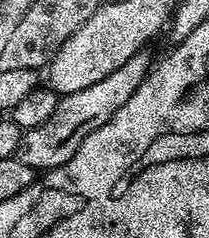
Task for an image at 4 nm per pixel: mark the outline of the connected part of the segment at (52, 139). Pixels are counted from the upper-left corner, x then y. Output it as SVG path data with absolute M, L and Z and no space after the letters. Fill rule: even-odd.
M142 51L131 55L131 59L123 63L123 67L111 71L107 79L99 79L99 83L83 87L83 91L58 96L54 113L46 121L39 123L39 127L31 127L22 132L17 160L34 171L48 171L67 163L67 159L75 155L79 143L83 143L83 139L87 139L91 131L99 131L99 127L103 127L103 123L107 123L107 119L111 119L111 115L115 115L115 111L119 111L119 107L123 107L123 103L127 103L131 95L135 95L151 68L147 54L148 52Z

